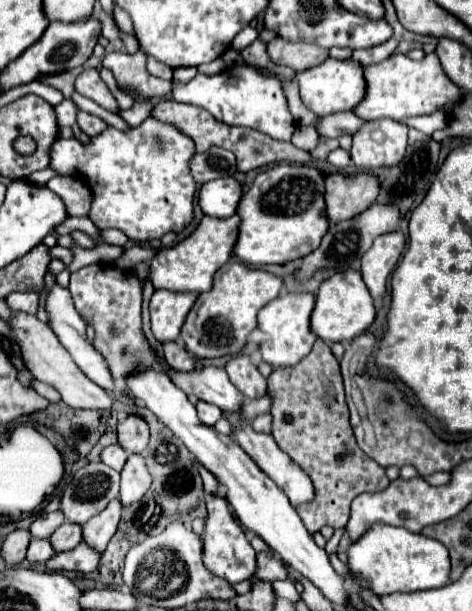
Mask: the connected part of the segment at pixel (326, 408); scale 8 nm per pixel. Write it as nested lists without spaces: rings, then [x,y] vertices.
[[[318,339],[298,365],[278,367],[268,377],[268,391],[274,395],[272,405],[272,437],[314,481],[316,497],[310,503],[298,505],[310,533],[320,531],[324,525],[334,529],[344,527],[350,517],[350,503],[360,493],[378,493],[390,485],[386,469],[370,459],[356,443],[350,427],[350,411],[344,399],[344,385],[340,365],[330,345]]]

